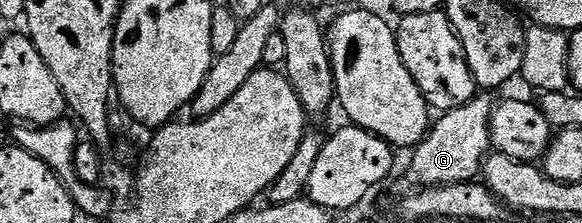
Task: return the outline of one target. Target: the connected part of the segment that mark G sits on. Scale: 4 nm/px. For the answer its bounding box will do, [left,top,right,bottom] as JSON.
[406,95,495,187]

